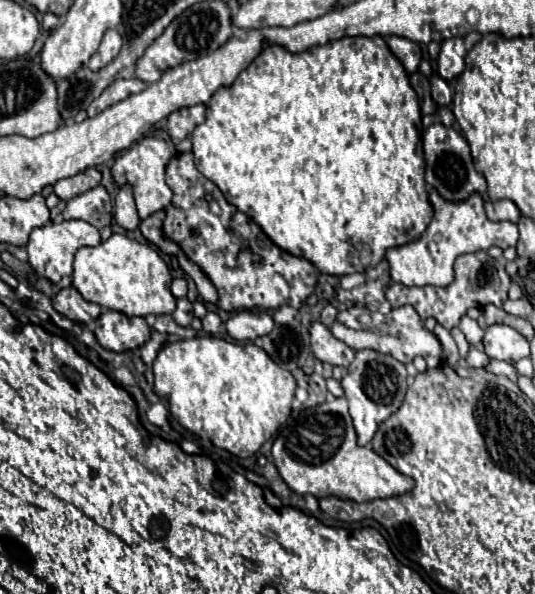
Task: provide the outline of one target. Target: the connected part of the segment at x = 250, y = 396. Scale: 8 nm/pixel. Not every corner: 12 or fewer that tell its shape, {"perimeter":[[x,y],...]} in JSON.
{"perimeter":[[165,343],[155,393],[191,433],[251,457],[295,377],[253,343]]}

